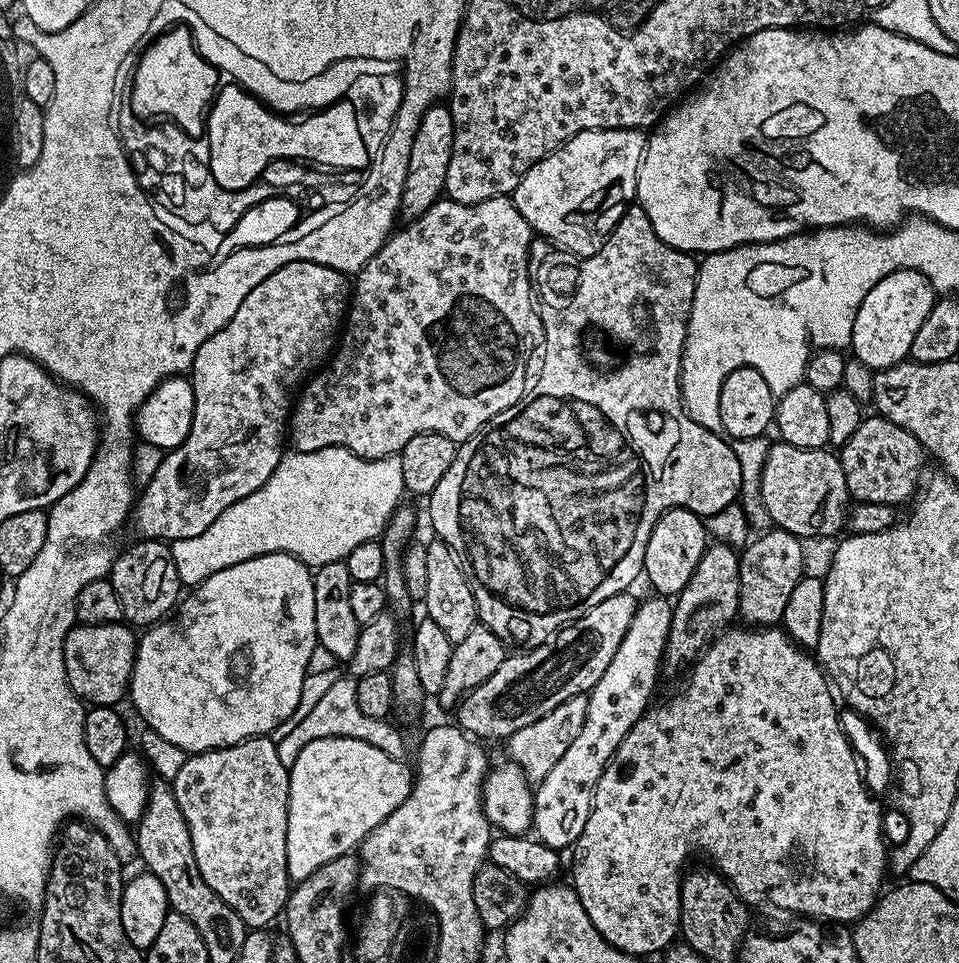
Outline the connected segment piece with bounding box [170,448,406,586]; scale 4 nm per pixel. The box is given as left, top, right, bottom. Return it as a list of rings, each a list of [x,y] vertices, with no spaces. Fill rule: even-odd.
[[[323,448],[313,452],[289,451],[280,459],[280,465],[270,474],[270,478],[254,494],[226,506],[210,526],[200,536],[189,540],[171,541],[172,557],[178,570],[181,585],[195,586],[201,584],[210,574],[226,570],[226,566],[238,566],[250,558],[258,558],[271,552],[285,552],[297,556],[302,563],[319,566],[347,561],[354,546],[362,542],[383,537],[384,528],[397,508],[405,499],[402,482],[402,462],[399,455],[367,460],[345,448]]]

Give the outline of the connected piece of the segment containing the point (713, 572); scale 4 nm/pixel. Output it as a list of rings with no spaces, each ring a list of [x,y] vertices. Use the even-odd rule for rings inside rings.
[[[725,542],[709,543],[690,582],[686,582],[680,595],[675,597],[666,649],[667,659],[695,661],[717,633],[727,629],[737,619],[739,611],[740,558],[737,549]]]

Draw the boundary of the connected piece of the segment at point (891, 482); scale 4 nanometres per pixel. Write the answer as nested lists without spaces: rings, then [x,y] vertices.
[[[869,415],[860,423],[858,430],[854,430],[844,447],[839,449],[838,455],[846,474],[848,494],[853,501],[907,505],[921,487],[920,471],[924,468],[924,460],[926,461],[924,447],[918,438],[914,438],[914,434],[902,430],[902,426],[894,426],[894,422],[885,416]]]

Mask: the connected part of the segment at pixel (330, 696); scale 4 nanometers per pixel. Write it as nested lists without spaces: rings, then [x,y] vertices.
[[[350,676],[345,677],[336,679],[317,698],[308,712],[293,721],[286,730],[289,731],[284,733],[282,738],[277,739],[278,758],[281,759],[283,765],[291,767],[298,758],[299,751],[307,743],[326,737],[358,738],[378,747],[380,751],[395,760],[404,760],[407,757],[406,744],[399,730],[391,725],[391,721],[367,717],[358,707],[355,679]]]

